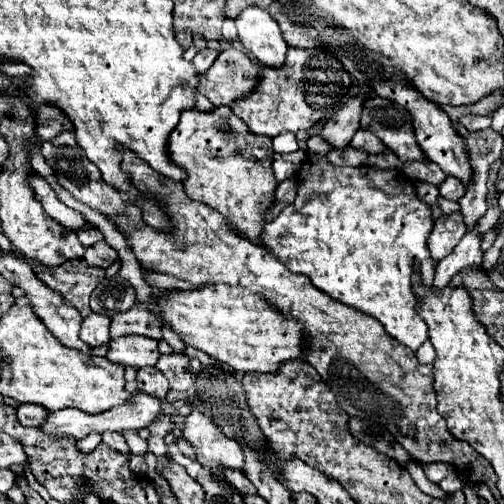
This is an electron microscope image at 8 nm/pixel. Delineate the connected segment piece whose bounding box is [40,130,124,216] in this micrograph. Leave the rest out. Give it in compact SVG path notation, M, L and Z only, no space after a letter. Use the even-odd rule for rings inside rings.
M60 132L54 140L46 140L40 144L42 156L46 158L48 166L56 172L58 182L80 202L88 204L90 208L98 210L98 212L106 212L106 216L114 216L114 212L122 212L124 210L124 196L118 194L118 190L110 184L106 184L102 180L102 174L98 172L98 168L86 160L86 154L82 152L82 148L78 148L78 142L74 142L74 132Z

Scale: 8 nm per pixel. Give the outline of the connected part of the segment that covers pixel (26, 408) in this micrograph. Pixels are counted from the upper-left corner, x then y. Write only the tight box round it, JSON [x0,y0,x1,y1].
[18,404,46,426]

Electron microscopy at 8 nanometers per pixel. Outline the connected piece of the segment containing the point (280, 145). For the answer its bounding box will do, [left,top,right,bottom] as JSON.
[272,132,299,153]

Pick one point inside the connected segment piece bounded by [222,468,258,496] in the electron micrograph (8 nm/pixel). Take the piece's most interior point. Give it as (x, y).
(238, 479)

